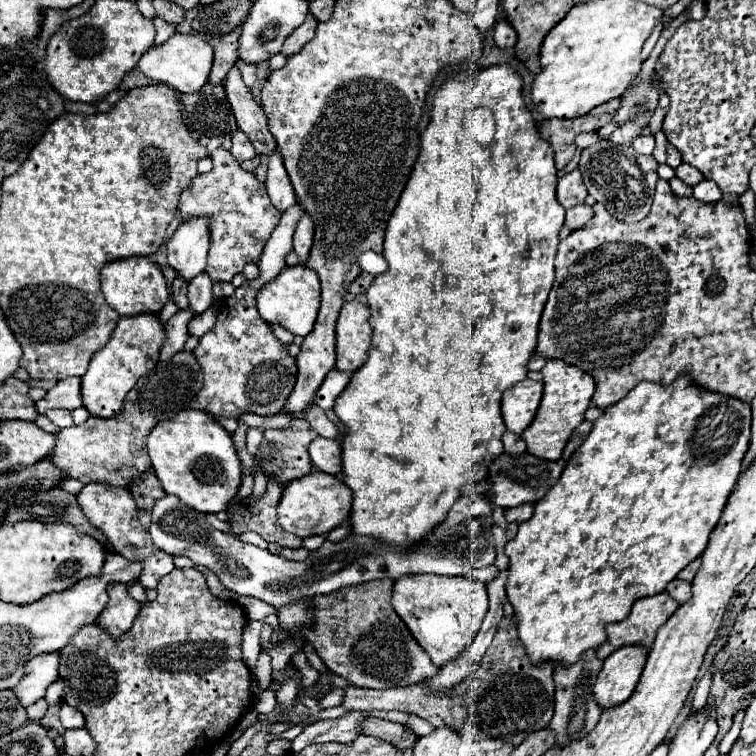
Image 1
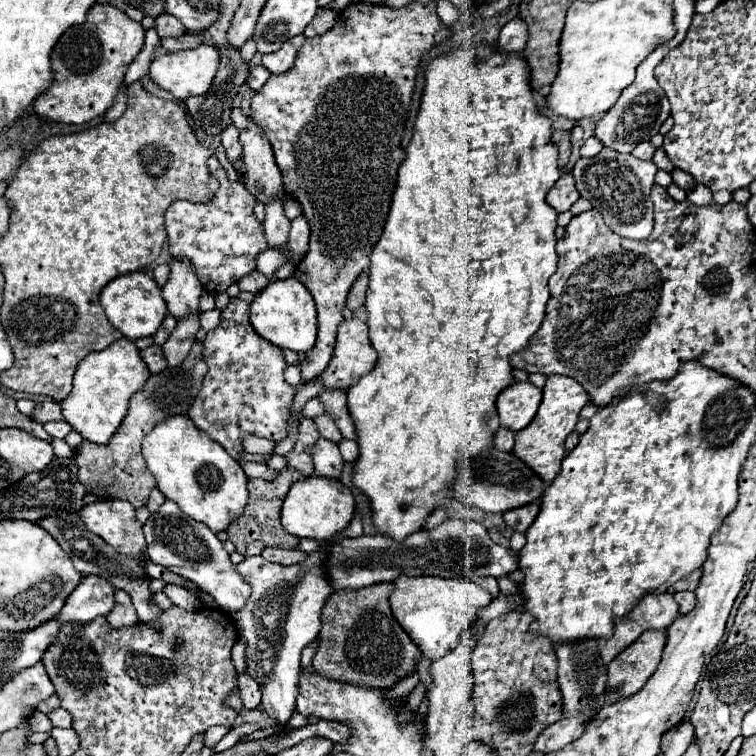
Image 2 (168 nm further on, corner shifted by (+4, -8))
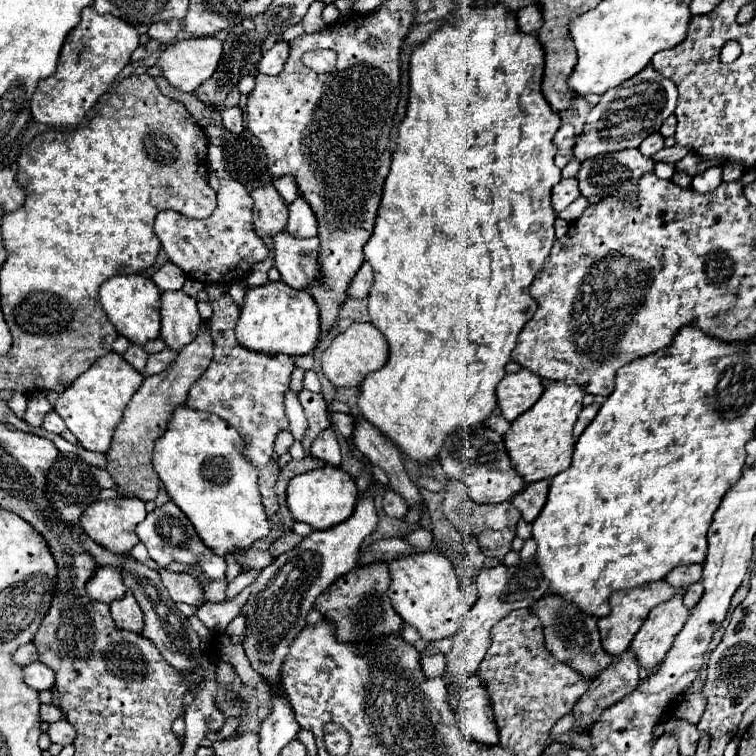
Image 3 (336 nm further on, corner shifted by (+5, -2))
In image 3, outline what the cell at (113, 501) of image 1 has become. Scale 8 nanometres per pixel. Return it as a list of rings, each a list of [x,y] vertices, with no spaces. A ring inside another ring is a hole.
[[[119,496],[113,500],[97,500],[89,510],[85,510],[79,524],[95,542],[121,554],[129,552],[139,542],[135,526],[145,516],[143,500]]]

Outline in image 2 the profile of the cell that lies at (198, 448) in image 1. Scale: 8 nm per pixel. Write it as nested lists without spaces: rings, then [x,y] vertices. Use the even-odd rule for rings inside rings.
[[[172,416],[156,424],[144,438],[142,452],[164,496],[176,502],[184,514],[206,524],[214,534],[226,532],[230,522],[244,514],[248,504],[248,478],[242,466],[210,436],[196,428],[188,416]]]

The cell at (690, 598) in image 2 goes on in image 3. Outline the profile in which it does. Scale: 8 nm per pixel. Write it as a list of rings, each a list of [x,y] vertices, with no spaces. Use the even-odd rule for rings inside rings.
[[[697,582],[697,584],[691,584],[691,586],[687,588],[687,592],[685,592],[685,598],[683,598],[685,606],[691,610],[691,608],[693,608],[693,606],[699,602],[701,594],[703,594],[703,586],[701,586],[701,582]]]

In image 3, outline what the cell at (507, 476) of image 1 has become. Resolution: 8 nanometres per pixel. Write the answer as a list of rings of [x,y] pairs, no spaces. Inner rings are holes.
[[[487,426],[461,428],[459,434],[449,436],[441,448],[439,462],[447,478],[461,480],[467,486],[469,496],[477,504],[499,504],[525,488],[523,476],[517,474],[511,464],[511,456],[505,450],[503,436],[495,434]]]

